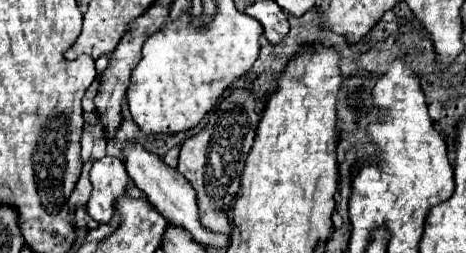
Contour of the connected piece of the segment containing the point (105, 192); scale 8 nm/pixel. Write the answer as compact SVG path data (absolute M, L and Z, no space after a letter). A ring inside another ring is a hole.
M105 155L103 159L93 161L89 181L93 183L93 191L85 209L95 221L109 223L113 217L115 197L119 197L119 193L123 193L127 187L127 171L117 157Z

